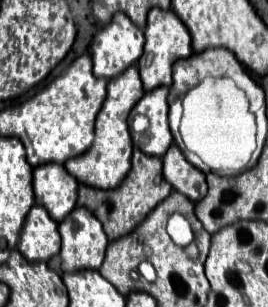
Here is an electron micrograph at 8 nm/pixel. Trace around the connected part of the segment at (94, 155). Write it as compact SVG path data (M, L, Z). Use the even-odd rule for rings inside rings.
M136 65L128 67L120 77L114 77L112 81L108 81L108 95L96 117L94 143L90 145L88 151L64 163L68 173L72 173L80 183L90 185L90 187L100 187L100 189L112 189L120 185L122 177L130 169L130 157L132 157L132 137L128 131L128 113L142 95L144 95L144 87L142 87Z

